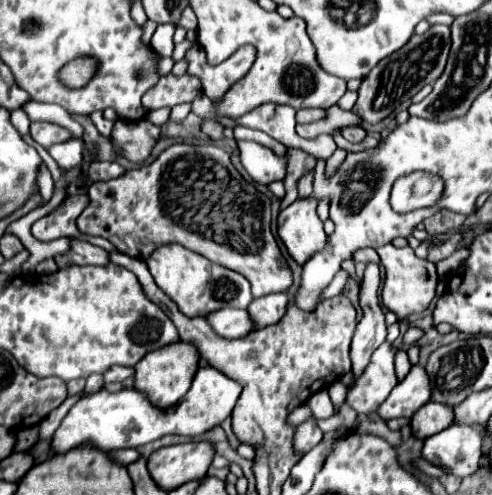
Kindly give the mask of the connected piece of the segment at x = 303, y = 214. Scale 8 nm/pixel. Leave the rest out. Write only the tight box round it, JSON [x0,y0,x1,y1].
[278,198,326,266]

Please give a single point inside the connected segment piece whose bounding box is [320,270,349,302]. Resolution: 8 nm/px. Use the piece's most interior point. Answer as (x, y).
(336, 286)

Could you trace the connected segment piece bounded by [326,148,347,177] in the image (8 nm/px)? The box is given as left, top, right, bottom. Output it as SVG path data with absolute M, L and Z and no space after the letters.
M337 148L334 154L327 160L326 175L331 177L340 164L343 162L347 155L347 152L343 149Z

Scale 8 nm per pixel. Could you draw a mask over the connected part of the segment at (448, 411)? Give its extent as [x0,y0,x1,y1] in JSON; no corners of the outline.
[412,402,454,438]

